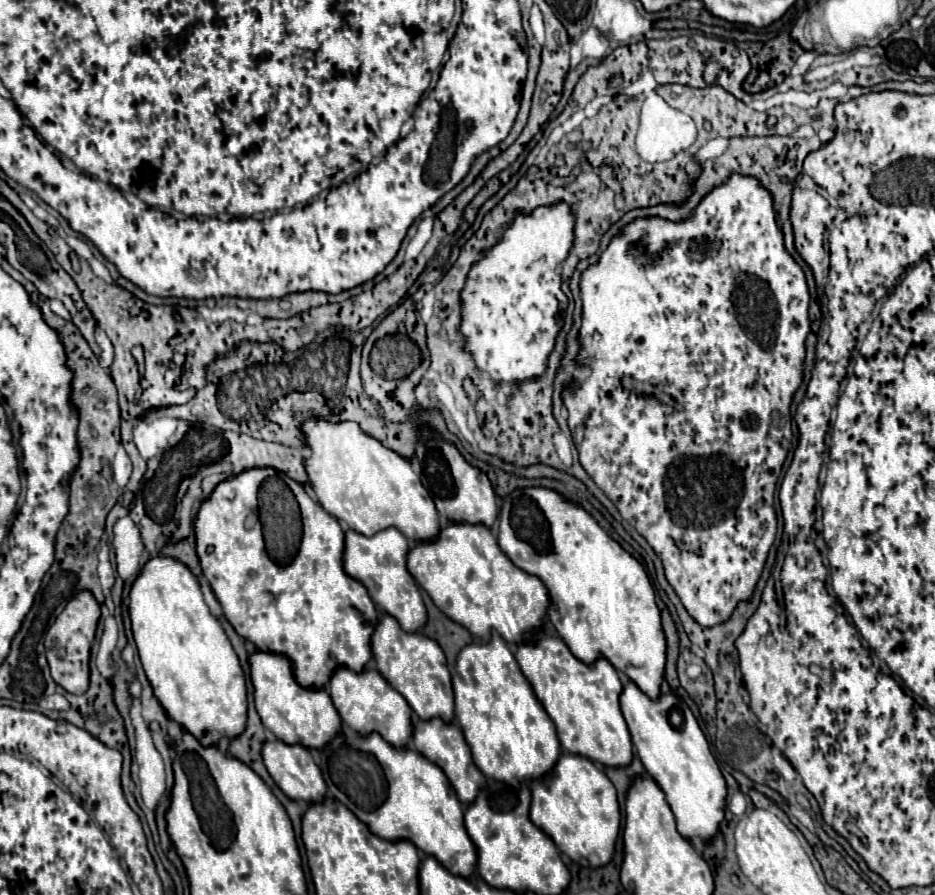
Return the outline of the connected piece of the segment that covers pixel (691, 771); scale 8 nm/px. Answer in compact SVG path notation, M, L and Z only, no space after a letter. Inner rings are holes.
M632 682L624 686L624 692L620 696L620 706L632 742L636 746L636 752L646 772L666 794L666 802L670 804L678 824L678 832L686 840L700 838L702 842L710 842L716 836L720 822L724 820L728 790L726 790L726 780L710 752L708 740L700 730L694 714L672 692L660 694L658 700L652 700L644 696L644 692L640 692L640 688L636 688L636 684ZM676 704L680 712L678 728L670 722L670 712L676 708Z

